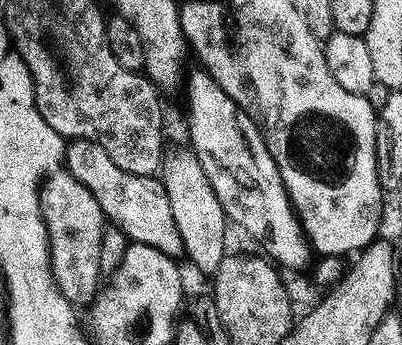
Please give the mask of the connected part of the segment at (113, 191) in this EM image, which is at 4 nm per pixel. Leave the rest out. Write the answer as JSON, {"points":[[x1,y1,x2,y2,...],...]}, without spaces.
{"points":[[74,141,72,157,73,153,72,172,76,183,92,193,113,228,122,232,130,243,156,247,156,251,175,259,185,254,186,248,180,239,176,219,172,219,172,203,168,203,166,188,158,177,141,177,120,171,120,167,112,163,108,151,104,151,97,141]]}

